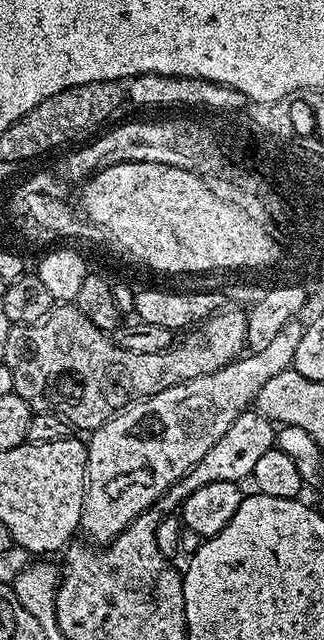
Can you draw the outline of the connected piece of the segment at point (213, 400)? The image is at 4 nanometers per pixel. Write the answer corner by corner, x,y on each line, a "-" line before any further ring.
296,318
285,322
285,326
281,326
281,330
277,330
277,334
269,341
269,346
265,346
265,350
260,352
251,352
244,355
242,359
234,364
226,364
221,370
217,370
213,374
205,374
201,378
193,378
184,384
173,386
169,390
161,390
161,394
153,394
145,396
142,400
134,401
119,412
115,417
104,419
103,425
94,432
90,433
87,445
87,489
83,495
83,513
81,514
81,522
79,523
82,535
87,535
86,539
95,546
106,546
111,541
116,540
127,527
135,521
140,514
145,511
154,509
154,504
190,470
191,467
203,464
205,454
209,454
209,450
213,450
213,442
217,442
217,438
221,438
221,434
225,434
225,430
229,430
229,426
233,426
233,422
242,412
248,411
252,407
255,396
261,390
261,386
265,386
265,382
269,382
269,378
273,378
273,374
281,374
286,368
292,367
294,362
294,354
297,346
300,345
301,336
305,327
304,321

